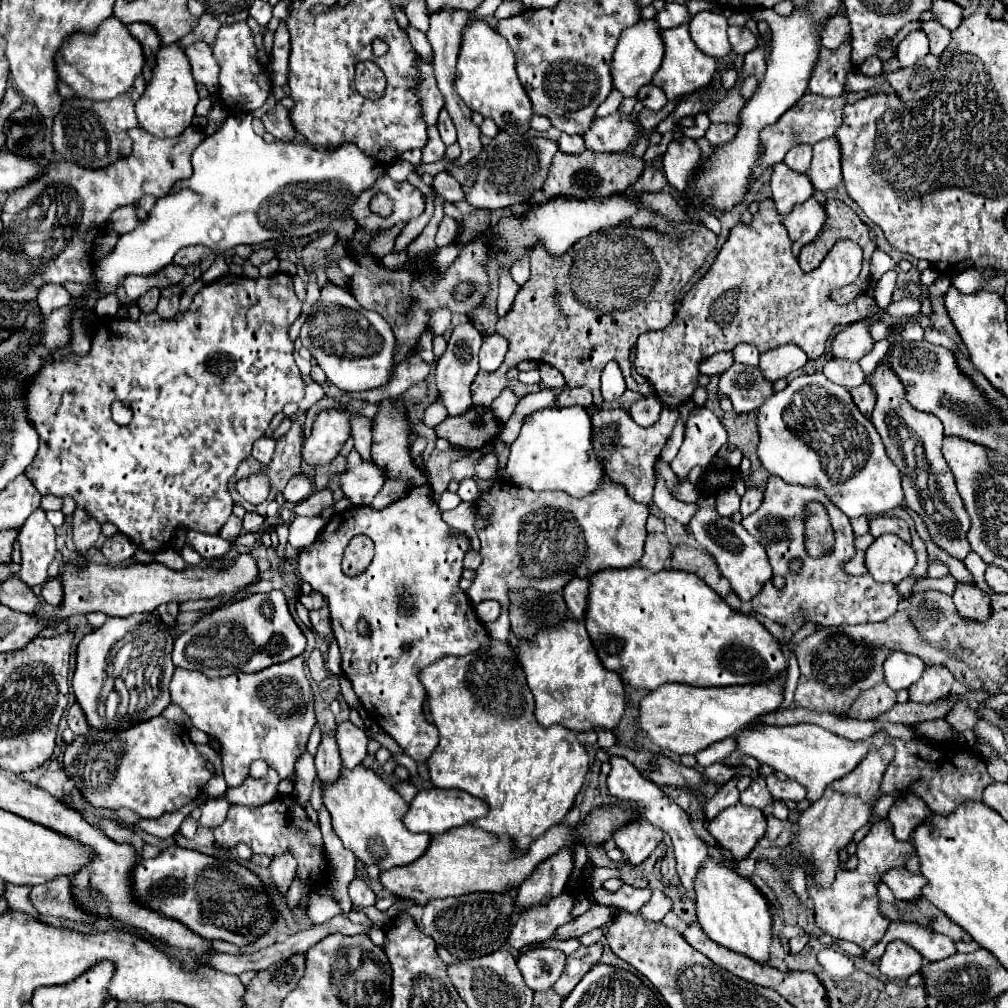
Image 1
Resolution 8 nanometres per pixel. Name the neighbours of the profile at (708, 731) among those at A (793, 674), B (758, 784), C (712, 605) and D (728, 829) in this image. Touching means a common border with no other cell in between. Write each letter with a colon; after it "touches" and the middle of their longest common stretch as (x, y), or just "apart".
A: touches (782, 693)
B: apart
C: touches (716, 686)
D: apart

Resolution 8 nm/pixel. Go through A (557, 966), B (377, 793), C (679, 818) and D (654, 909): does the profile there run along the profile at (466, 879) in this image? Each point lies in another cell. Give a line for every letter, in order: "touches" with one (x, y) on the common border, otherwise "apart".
A: apart
B: touches (411, 862)
C: touches (629, 805)
D: apart

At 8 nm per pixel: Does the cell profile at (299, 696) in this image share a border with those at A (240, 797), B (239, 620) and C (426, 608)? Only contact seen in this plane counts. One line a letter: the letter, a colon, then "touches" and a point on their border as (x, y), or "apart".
A: touches (277, 772)
B: touches (235, 671)
C: apart

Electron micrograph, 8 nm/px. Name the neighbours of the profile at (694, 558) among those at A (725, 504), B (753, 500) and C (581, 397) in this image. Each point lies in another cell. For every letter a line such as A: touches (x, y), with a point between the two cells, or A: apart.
A: apart
B: apart
C: apart

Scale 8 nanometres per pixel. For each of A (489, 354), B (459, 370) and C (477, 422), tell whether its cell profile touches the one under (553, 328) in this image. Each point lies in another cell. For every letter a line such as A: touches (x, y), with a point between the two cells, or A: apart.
A: touches (504, 355)
B: touches (470, 389)
C: touches (481, 406)

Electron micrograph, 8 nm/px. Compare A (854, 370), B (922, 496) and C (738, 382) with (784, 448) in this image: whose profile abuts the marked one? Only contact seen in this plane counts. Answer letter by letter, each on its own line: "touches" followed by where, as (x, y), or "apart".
A: touches (835, 382)
B: touches (889, 457)
C: touches (764, 401)

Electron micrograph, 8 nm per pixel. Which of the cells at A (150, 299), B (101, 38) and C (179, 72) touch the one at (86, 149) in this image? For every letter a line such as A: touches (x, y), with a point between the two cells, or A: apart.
A: apart
B: touches (112, 97)
C: touches (134, 105)

